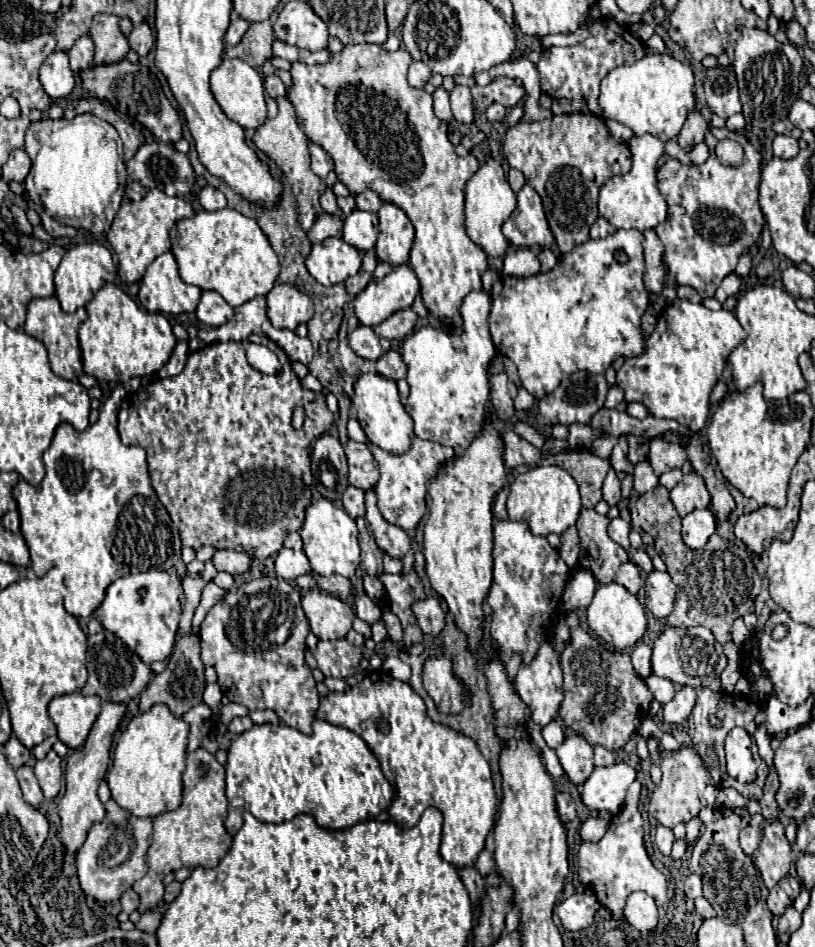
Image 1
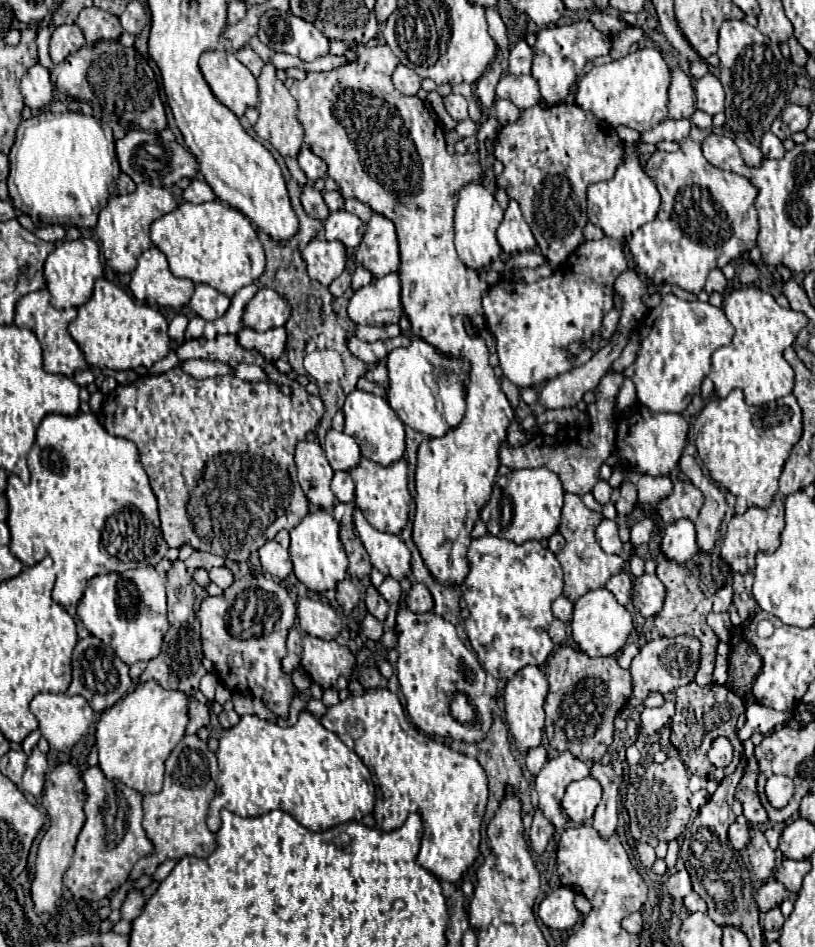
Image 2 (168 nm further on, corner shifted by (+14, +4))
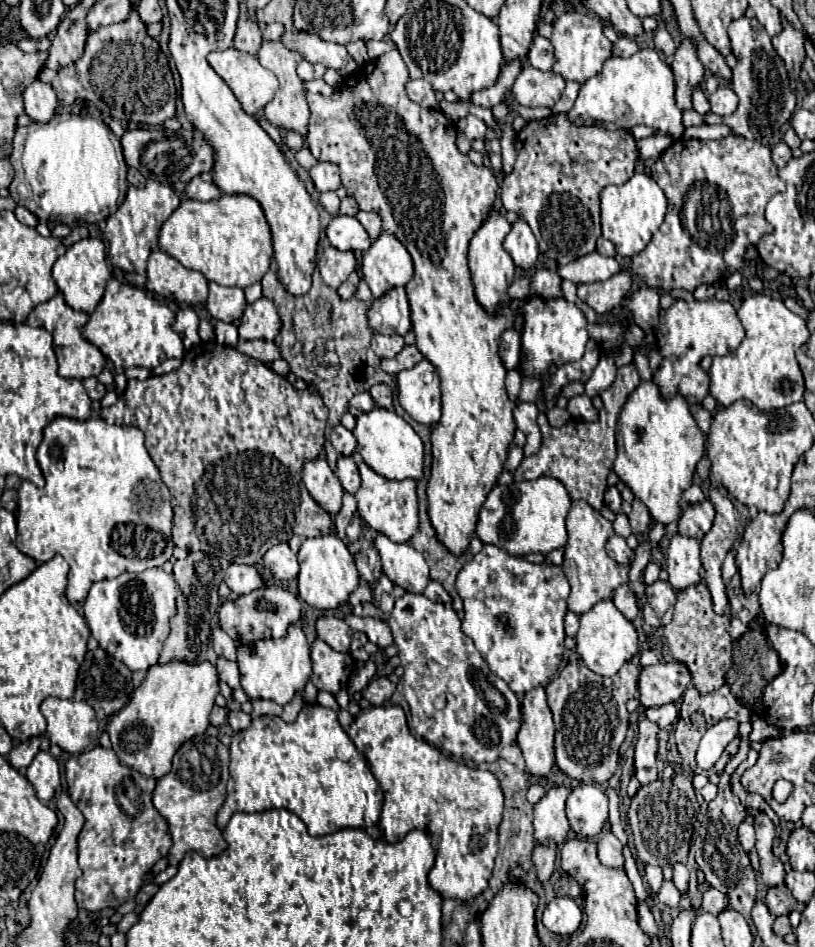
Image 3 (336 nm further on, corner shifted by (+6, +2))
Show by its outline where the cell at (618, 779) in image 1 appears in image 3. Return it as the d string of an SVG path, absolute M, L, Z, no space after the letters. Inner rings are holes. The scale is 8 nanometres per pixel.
M592 784L576 786L566 800L566 816L578 836L594 838L608 820L608 796Z

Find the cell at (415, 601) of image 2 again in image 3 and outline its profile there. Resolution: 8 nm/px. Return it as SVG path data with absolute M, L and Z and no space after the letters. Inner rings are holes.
M434 580L428 582L428 586L426 586L426 590L424 590L424 596L430 598L430 600L438 600L438 602L444 602L444 600L448 598L446 590L442 588L442 584L440 584L440 582L434 582Z

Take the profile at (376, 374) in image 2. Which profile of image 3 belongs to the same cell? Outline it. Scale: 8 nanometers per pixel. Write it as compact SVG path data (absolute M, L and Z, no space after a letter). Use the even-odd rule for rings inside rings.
M384 384L374 386L374 388L370 390L370 396L374 398L376 406L386 408L386 410L394 410L394 408L392 408L392 394L390 394L390 388L388 388L388 386L384 386Z

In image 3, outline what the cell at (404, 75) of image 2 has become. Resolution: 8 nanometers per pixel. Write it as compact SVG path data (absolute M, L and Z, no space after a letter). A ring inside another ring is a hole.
M410 80L406 90L408 90L410 100L414 100L416 104L420 104L424 108L438 108L438 100L434 96L434 90L432 90L430 82L426 82L426 80Z

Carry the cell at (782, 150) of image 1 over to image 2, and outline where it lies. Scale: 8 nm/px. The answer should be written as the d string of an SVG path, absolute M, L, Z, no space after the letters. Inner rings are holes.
M766 132L764 138L762 138L762 154L764 158L782 158L784 156L784 146L782 146L782 140L778 136L774 136L772 132Z

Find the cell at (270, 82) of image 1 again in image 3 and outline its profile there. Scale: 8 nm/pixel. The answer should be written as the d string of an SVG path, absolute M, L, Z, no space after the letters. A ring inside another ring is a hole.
M240 18L234 40L236 40L234 46L236 46L238 50L256 56L258 44L262 44L262 32L260 32L258 22L252 20L252 18Z

